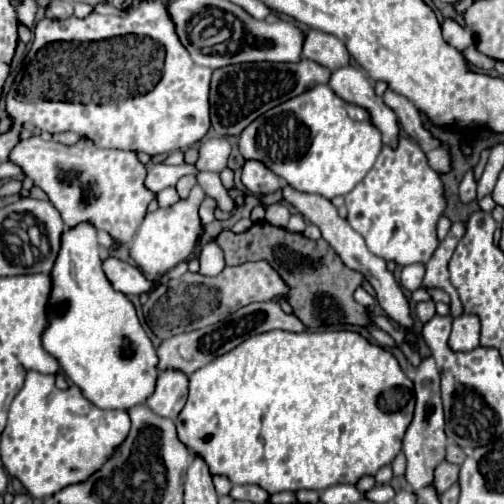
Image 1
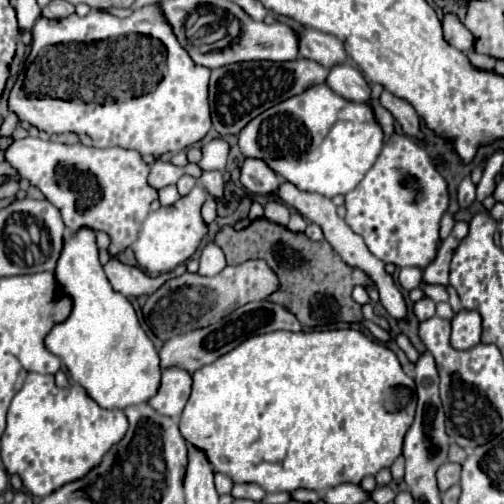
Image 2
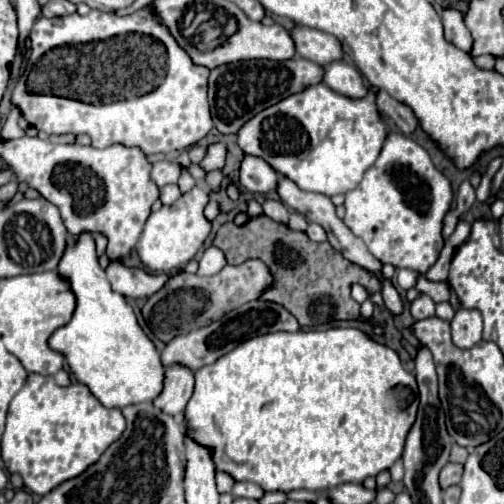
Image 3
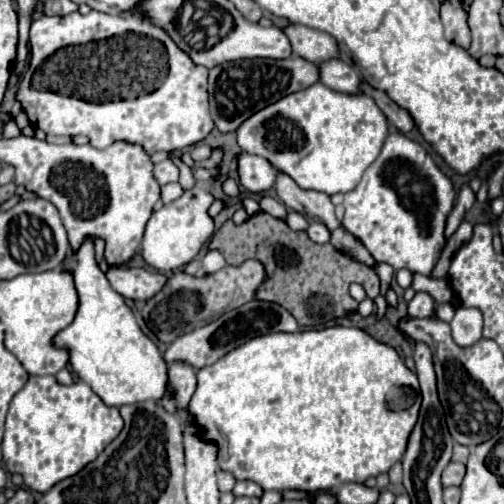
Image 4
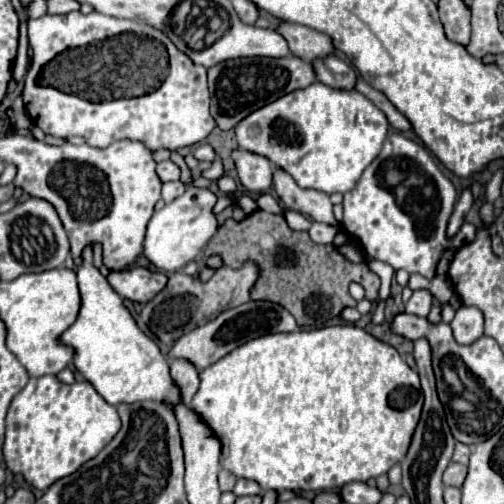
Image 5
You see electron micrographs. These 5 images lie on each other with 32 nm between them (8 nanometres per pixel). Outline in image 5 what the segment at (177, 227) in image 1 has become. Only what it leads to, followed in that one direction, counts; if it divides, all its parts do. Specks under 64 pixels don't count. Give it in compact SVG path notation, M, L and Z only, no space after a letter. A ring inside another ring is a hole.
M190 186L180 198L166 204L162 210L154 212L152 220L148 222L144 256L160 270L166 270L166 272L182 270L190 260L194 260L204 250L204 246L218 230L218 220L214 214L216 200L218 196L212 190Z

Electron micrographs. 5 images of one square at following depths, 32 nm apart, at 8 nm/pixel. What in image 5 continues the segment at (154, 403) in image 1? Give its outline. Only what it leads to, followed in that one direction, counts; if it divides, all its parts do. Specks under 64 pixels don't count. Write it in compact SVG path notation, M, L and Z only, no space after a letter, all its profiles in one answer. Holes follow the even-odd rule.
M172 358L170 360L170 374L182 390L184 404L190 404L192 396L198 392L198 386L200 386L200 370L194 364L188 364L188 360Z

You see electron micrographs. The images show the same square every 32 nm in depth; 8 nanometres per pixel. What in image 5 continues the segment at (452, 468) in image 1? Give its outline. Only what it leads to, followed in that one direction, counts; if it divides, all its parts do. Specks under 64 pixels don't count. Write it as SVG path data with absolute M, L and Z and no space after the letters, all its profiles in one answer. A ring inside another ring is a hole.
M452 462L446 472L444 472L444 484L446 486L462 486L464 484L464 476L468 476L468 468L464 464L456 464Z

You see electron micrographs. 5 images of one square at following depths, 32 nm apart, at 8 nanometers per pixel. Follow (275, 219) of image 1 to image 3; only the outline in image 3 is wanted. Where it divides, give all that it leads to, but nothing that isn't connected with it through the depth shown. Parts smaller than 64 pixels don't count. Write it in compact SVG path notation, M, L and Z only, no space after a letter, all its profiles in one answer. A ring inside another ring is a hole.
M266 198L264 202L262 202L262 210L264 210L264 214L266 216L270 216L272 220L276 220L276 222L288 222L288 216L290 216L290 212L288 212L288 208L280 202L280 200L272 200L272 198Z

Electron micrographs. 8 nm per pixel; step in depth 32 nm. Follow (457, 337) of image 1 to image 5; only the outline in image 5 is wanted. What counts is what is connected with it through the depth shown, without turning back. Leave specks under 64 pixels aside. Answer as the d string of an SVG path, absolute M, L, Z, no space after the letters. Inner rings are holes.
M460 306L450 326L454 330L454 338L458 344L472 344L484 334L484 316L478 308Z

